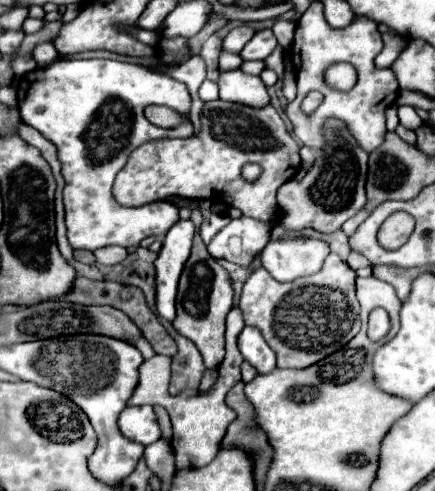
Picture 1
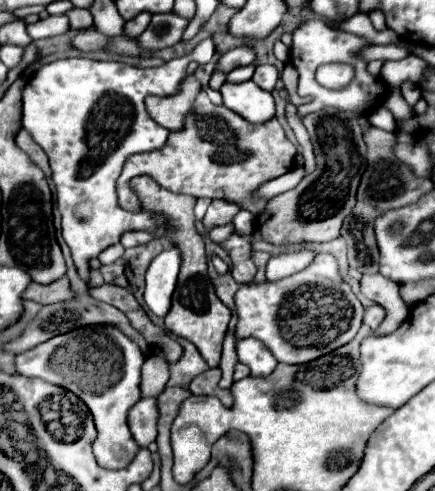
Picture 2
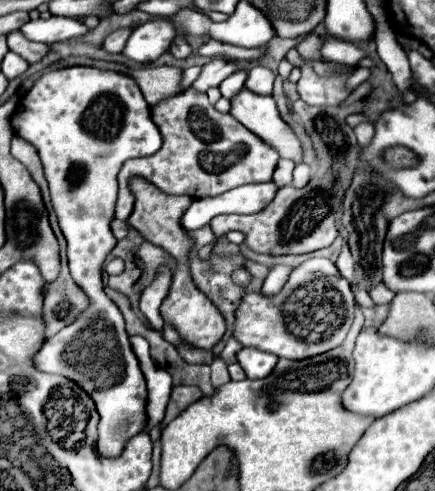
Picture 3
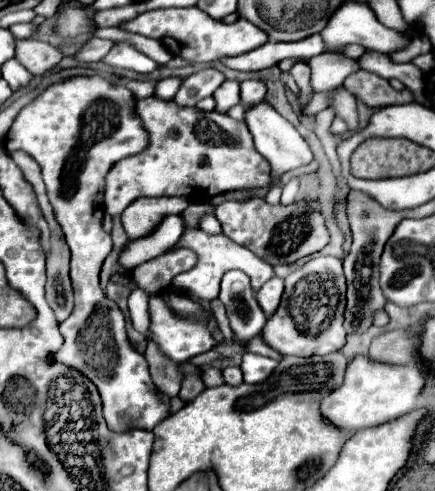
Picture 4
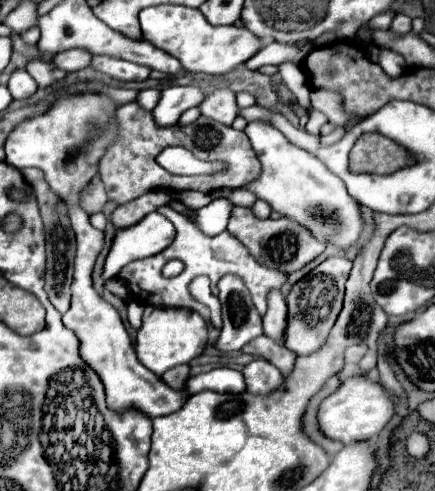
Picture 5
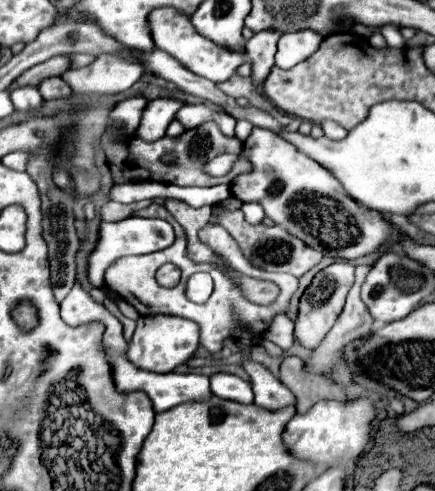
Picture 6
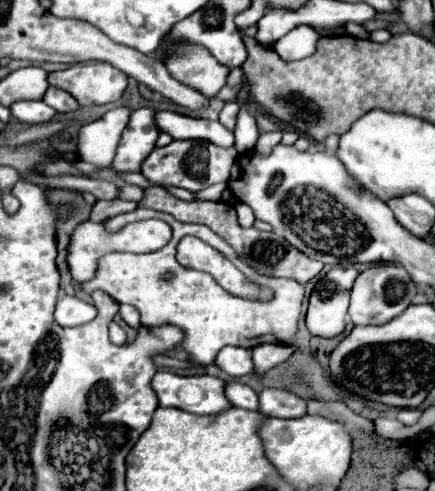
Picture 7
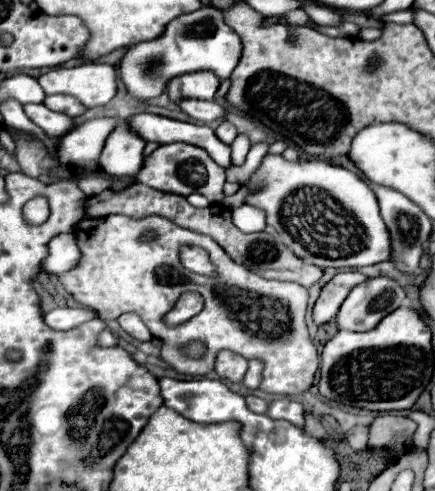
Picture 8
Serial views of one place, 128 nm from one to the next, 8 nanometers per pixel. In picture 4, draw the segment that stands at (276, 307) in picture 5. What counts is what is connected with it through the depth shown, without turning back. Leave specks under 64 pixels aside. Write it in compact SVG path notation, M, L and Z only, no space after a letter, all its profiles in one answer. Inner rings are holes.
M274 276L272 280L268 280L260 292L258 292L258 304L262 306L264 314L266 316L272 316L272 312L276 312L276 306L280 304L280 296L282 296L282 290L284 290L284 280Z

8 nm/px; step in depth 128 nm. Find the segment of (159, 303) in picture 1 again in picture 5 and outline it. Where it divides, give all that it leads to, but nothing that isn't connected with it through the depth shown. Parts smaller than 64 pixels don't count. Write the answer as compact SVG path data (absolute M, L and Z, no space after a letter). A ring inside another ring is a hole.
M130 302L128 304L128 322L132 324L132 328L140 328L140 324L142 324L142 306L138 304L138 302Z

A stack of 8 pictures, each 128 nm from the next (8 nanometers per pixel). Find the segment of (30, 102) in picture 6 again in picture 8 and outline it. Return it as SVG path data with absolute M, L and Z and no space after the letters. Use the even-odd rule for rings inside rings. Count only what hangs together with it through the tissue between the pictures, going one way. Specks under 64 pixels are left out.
M28 104L28 106L24 106L24 112L52 140L66 136L74 128L74 120L70 116L64 116L60 112L52 112L44 104Z

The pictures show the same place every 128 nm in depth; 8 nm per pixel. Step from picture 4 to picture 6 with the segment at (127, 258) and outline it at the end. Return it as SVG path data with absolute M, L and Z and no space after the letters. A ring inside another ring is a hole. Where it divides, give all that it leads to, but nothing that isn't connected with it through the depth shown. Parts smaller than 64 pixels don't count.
M126 218L120 222L102 222L98 228L98 242L88 256L88 280L96 288L104 286L106 268L122 256L128 254L150 254L168 248L174 242L174 230L166 220L150 220L150 218Z

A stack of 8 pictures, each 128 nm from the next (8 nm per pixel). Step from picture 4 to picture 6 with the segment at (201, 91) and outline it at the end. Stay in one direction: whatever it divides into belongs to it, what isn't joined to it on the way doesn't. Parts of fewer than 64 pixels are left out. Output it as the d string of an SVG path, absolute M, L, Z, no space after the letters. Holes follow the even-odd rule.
M166 98L148 102L142 112L142 120L136 128L136 136L140 136L142 140L160 140L180 106L182 102L166 100Z

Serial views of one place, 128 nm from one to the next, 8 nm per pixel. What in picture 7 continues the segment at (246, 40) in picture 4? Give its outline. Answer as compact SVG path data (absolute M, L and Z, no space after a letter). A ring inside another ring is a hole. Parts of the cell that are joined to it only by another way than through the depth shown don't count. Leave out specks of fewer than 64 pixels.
M194 44L170 46L166 58L164 64L176 80L208 98L214 98L220 92L230 72L226 66L218 64L206 48Z

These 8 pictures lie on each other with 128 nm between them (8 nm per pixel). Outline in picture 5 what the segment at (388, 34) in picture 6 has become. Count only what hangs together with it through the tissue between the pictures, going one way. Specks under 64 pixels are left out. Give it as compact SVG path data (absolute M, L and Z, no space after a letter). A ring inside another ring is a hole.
M396 16L396 18L392 20L392 24L390 24L390 32L398 34L398 36L408 34L408 32L410 32L410 24L412 24L412 20L410 20L408 16Z

